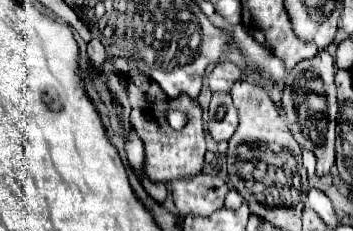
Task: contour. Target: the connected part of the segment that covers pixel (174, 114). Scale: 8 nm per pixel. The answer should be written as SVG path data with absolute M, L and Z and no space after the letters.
M169 110L169 114L167 114L167 122L169 122L169 126L171 126L171 128L181 130L181 128L189 122L189 118L187 118L187 114L185 114L185 112L179 112L179 110Z

